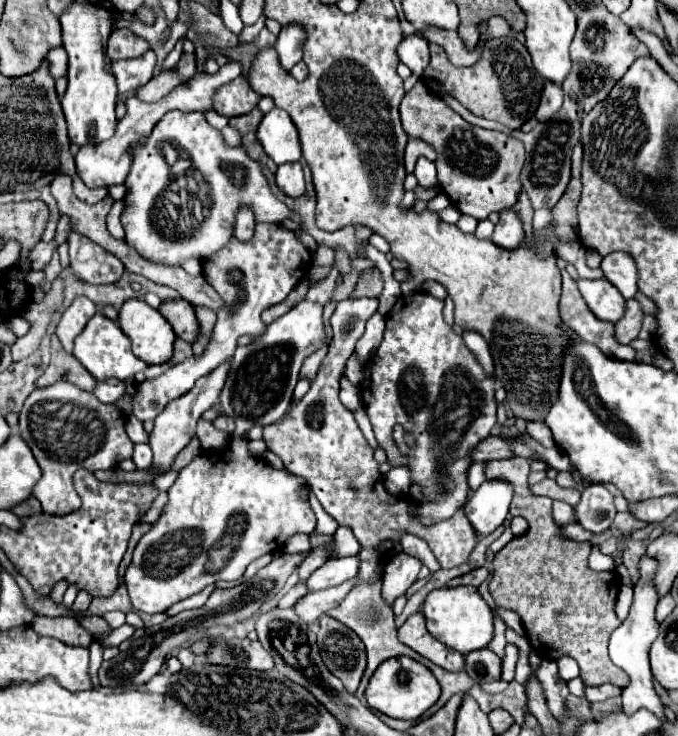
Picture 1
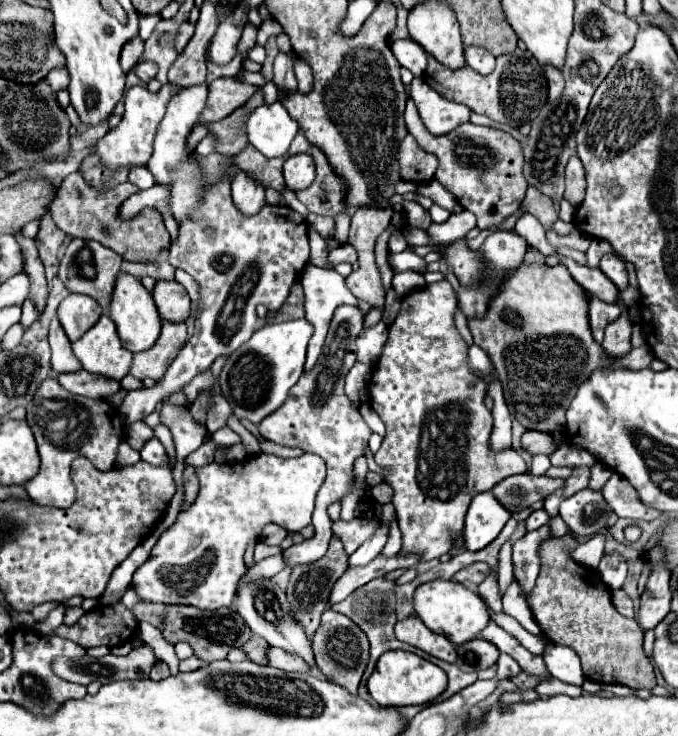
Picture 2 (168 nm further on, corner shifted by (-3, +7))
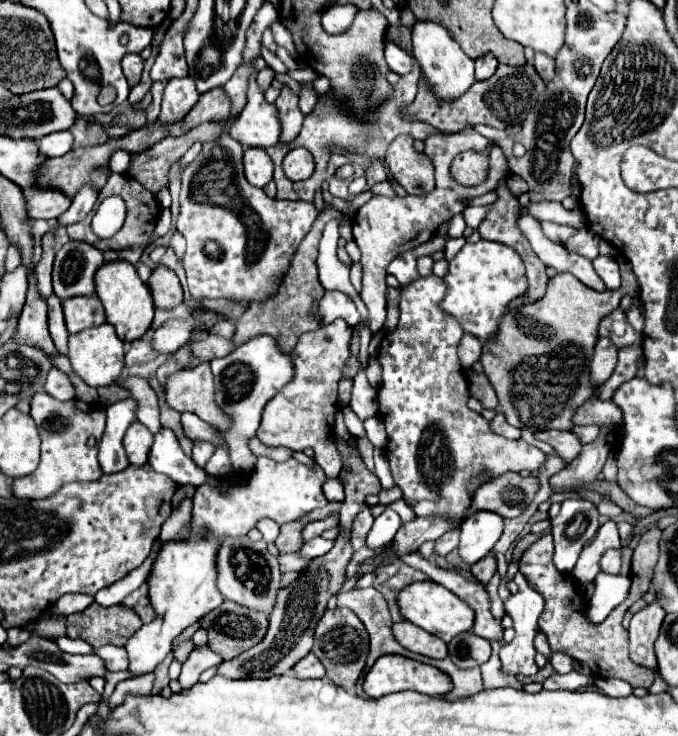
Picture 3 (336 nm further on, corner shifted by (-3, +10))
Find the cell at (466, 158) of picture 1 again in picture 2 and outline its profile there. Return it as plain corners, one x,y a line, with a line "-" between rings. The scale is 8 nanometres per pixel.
411,98
407,100
405,108
405,124
421,148
433,152
439,158
435,178
453,192
455,200
465,210
477,216
477,226
481,230
501,224
507,216
519,210
529,184
523,176
523,148
517,138
499,128
475,126
471,122
461,124
461,128
455,128
445,136
433,136
427,132
425,124
421,124
421,116

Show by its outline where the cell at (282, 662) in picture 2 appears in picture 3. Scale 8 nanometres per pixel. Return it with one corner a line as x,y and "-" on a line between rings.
309,653
307,657
303,657
293,667
293,673
297,673
297,677
301,677
301,679
323,679
327,675
325,667
321,665
321,661
313,653

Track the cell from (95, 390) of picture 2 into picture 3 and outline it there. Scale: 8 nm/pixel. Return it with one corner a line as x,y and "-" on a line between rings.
53,367
49,371
43,391
49,393
53,399
59,399
59,401
69,401
69,399
75,397
75,391
73,391
73,385
71,385
69,377
57,367

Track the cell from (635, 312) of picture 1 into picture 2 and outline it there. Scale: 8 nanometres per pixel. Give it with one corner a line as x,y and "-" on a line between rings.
623,308
619,320
605,328
603,348
609,356
623,356
631,350
631,328
633,324
629,320
629,310

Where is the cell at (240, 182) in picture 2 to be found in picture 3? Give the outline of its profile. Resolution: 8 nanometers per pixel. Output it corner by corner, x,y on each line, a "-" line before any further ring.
245,149
245,177
255,187
265,187
273,179
273,161
265,149

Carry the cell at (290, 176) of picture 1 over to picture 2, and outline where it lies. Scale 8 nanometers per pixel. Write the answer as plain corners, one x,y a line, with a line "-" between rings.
297,154
289,156
287,162
283,164
283,176
285,184
291,190
305,190
309,184
315,180
315,164
309,154

